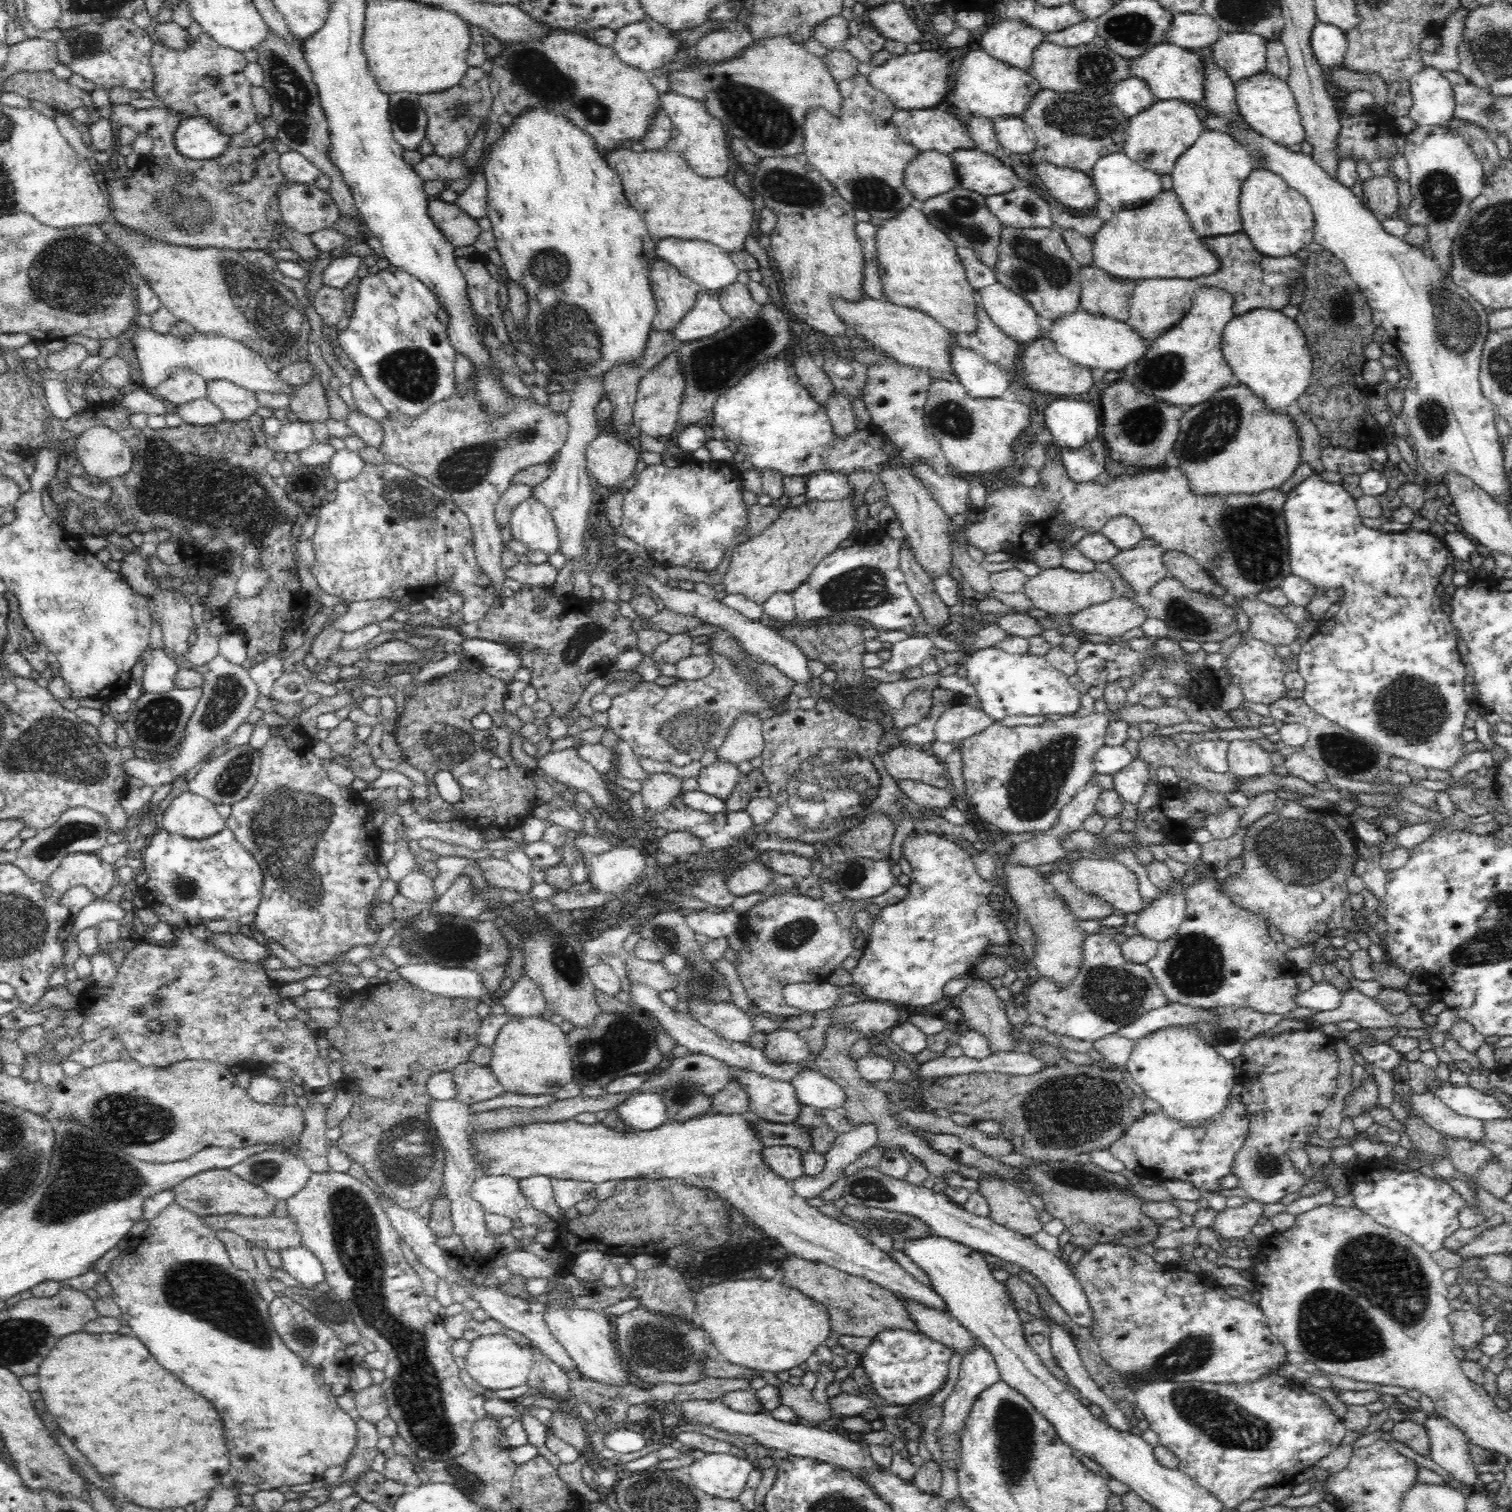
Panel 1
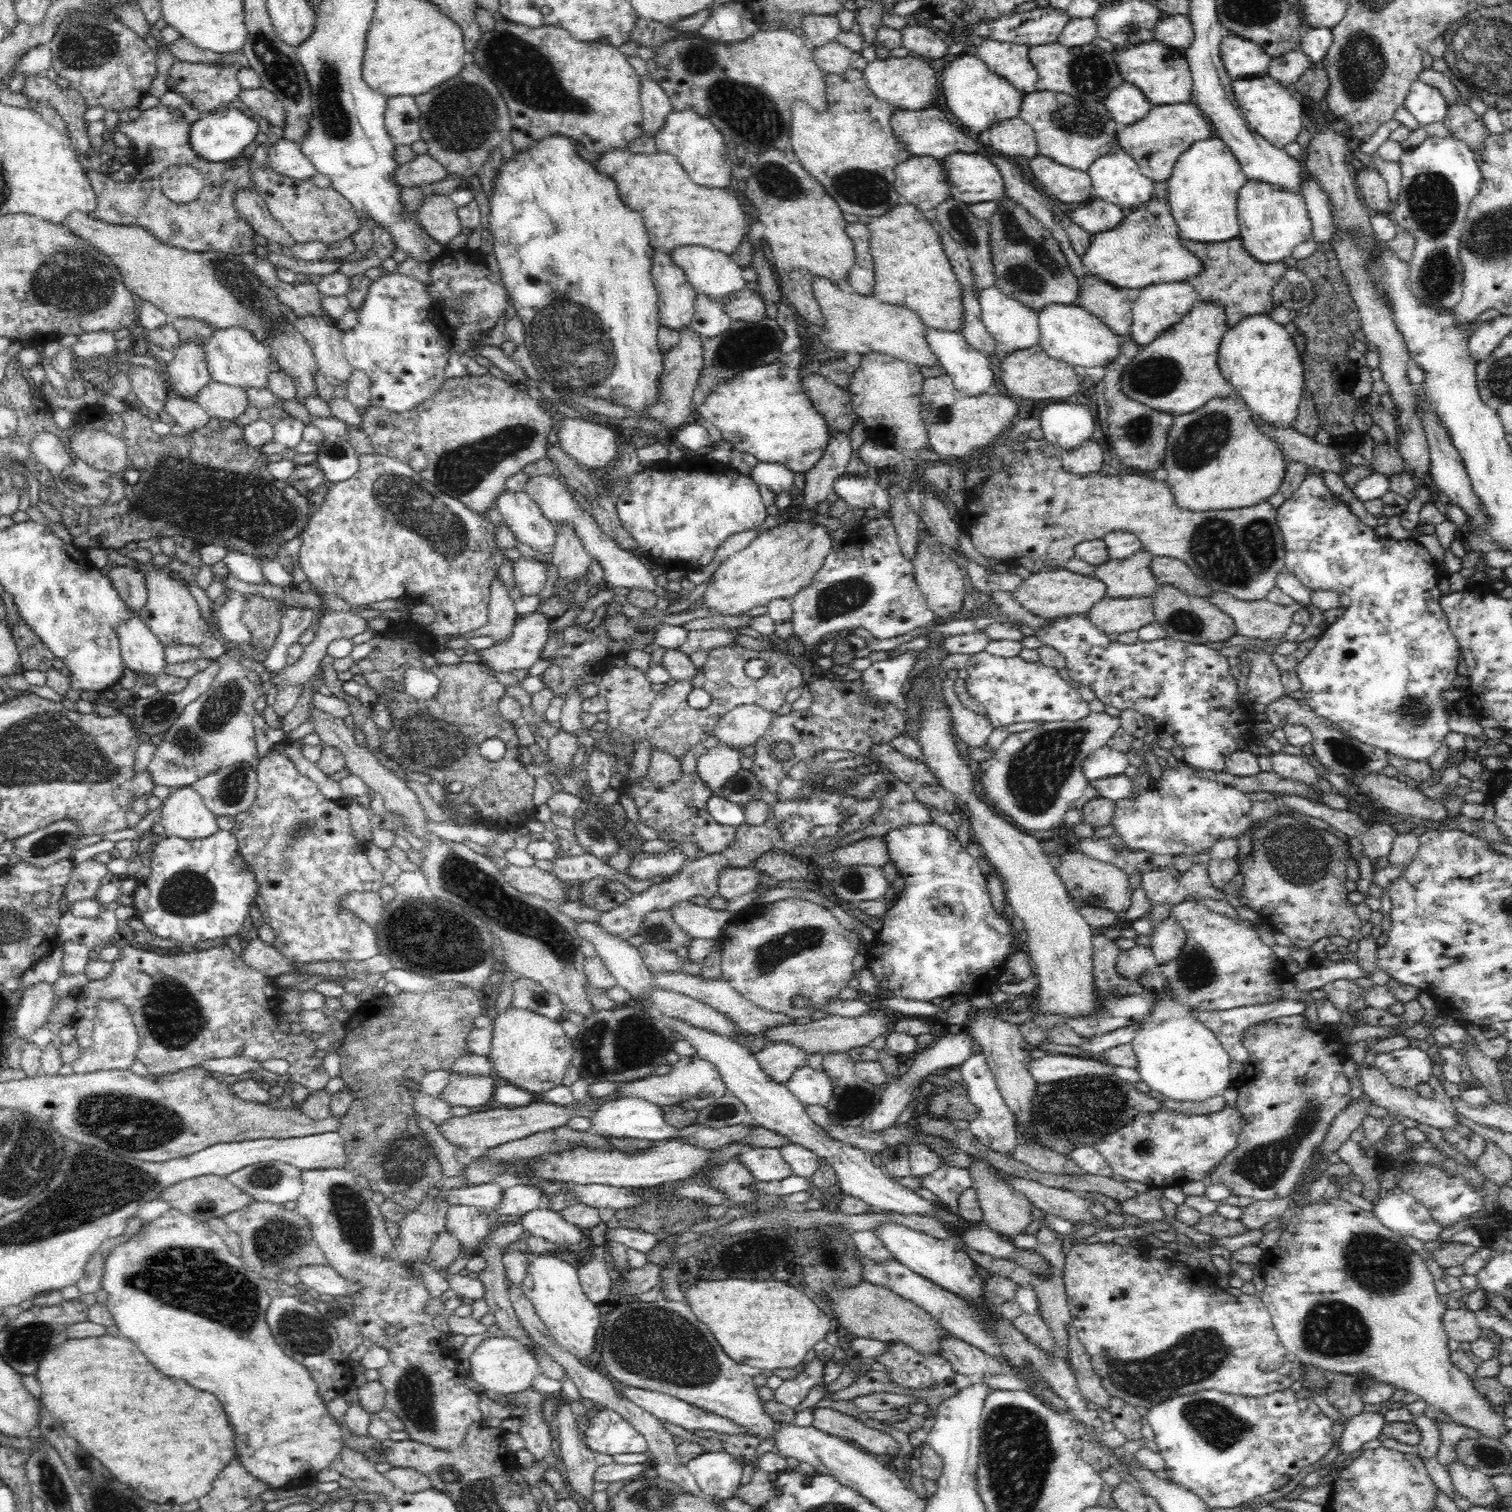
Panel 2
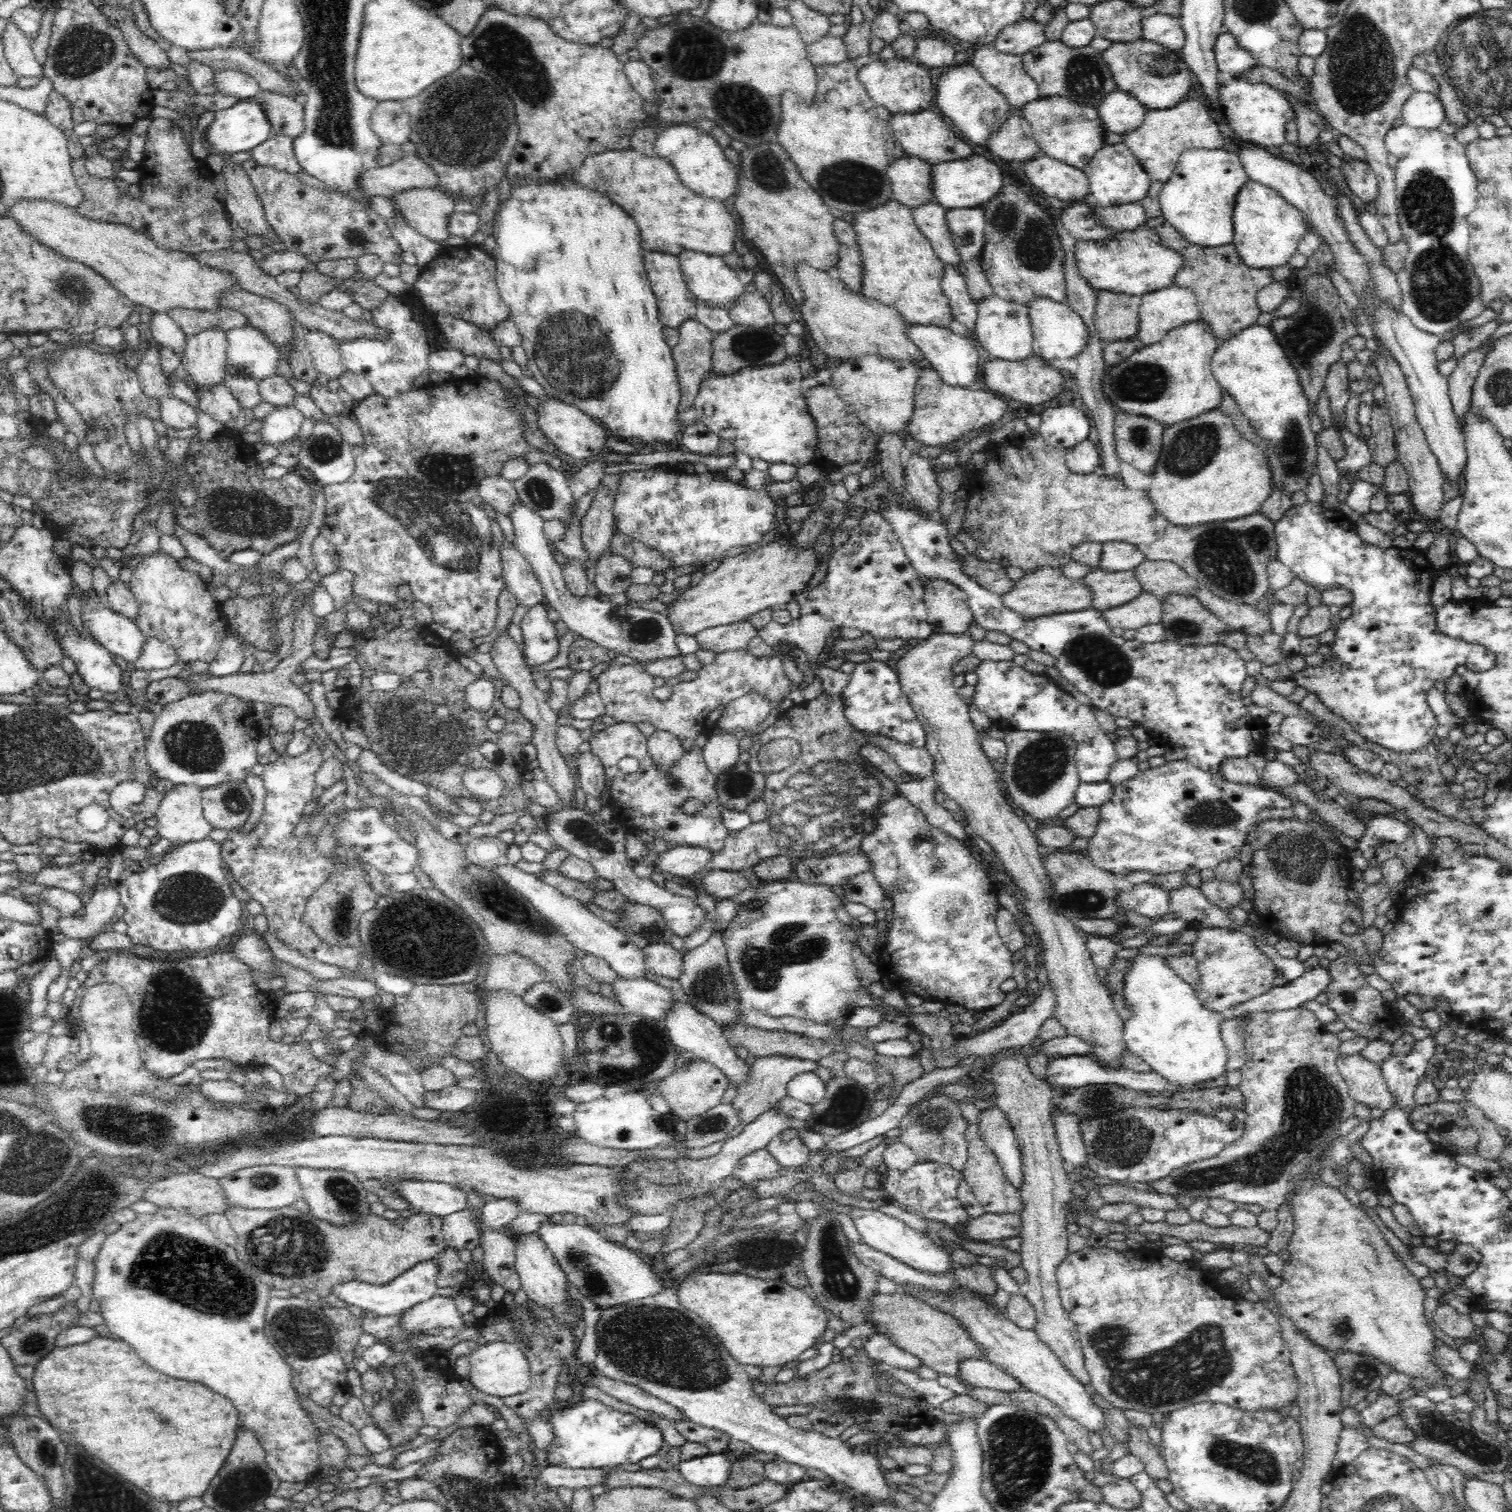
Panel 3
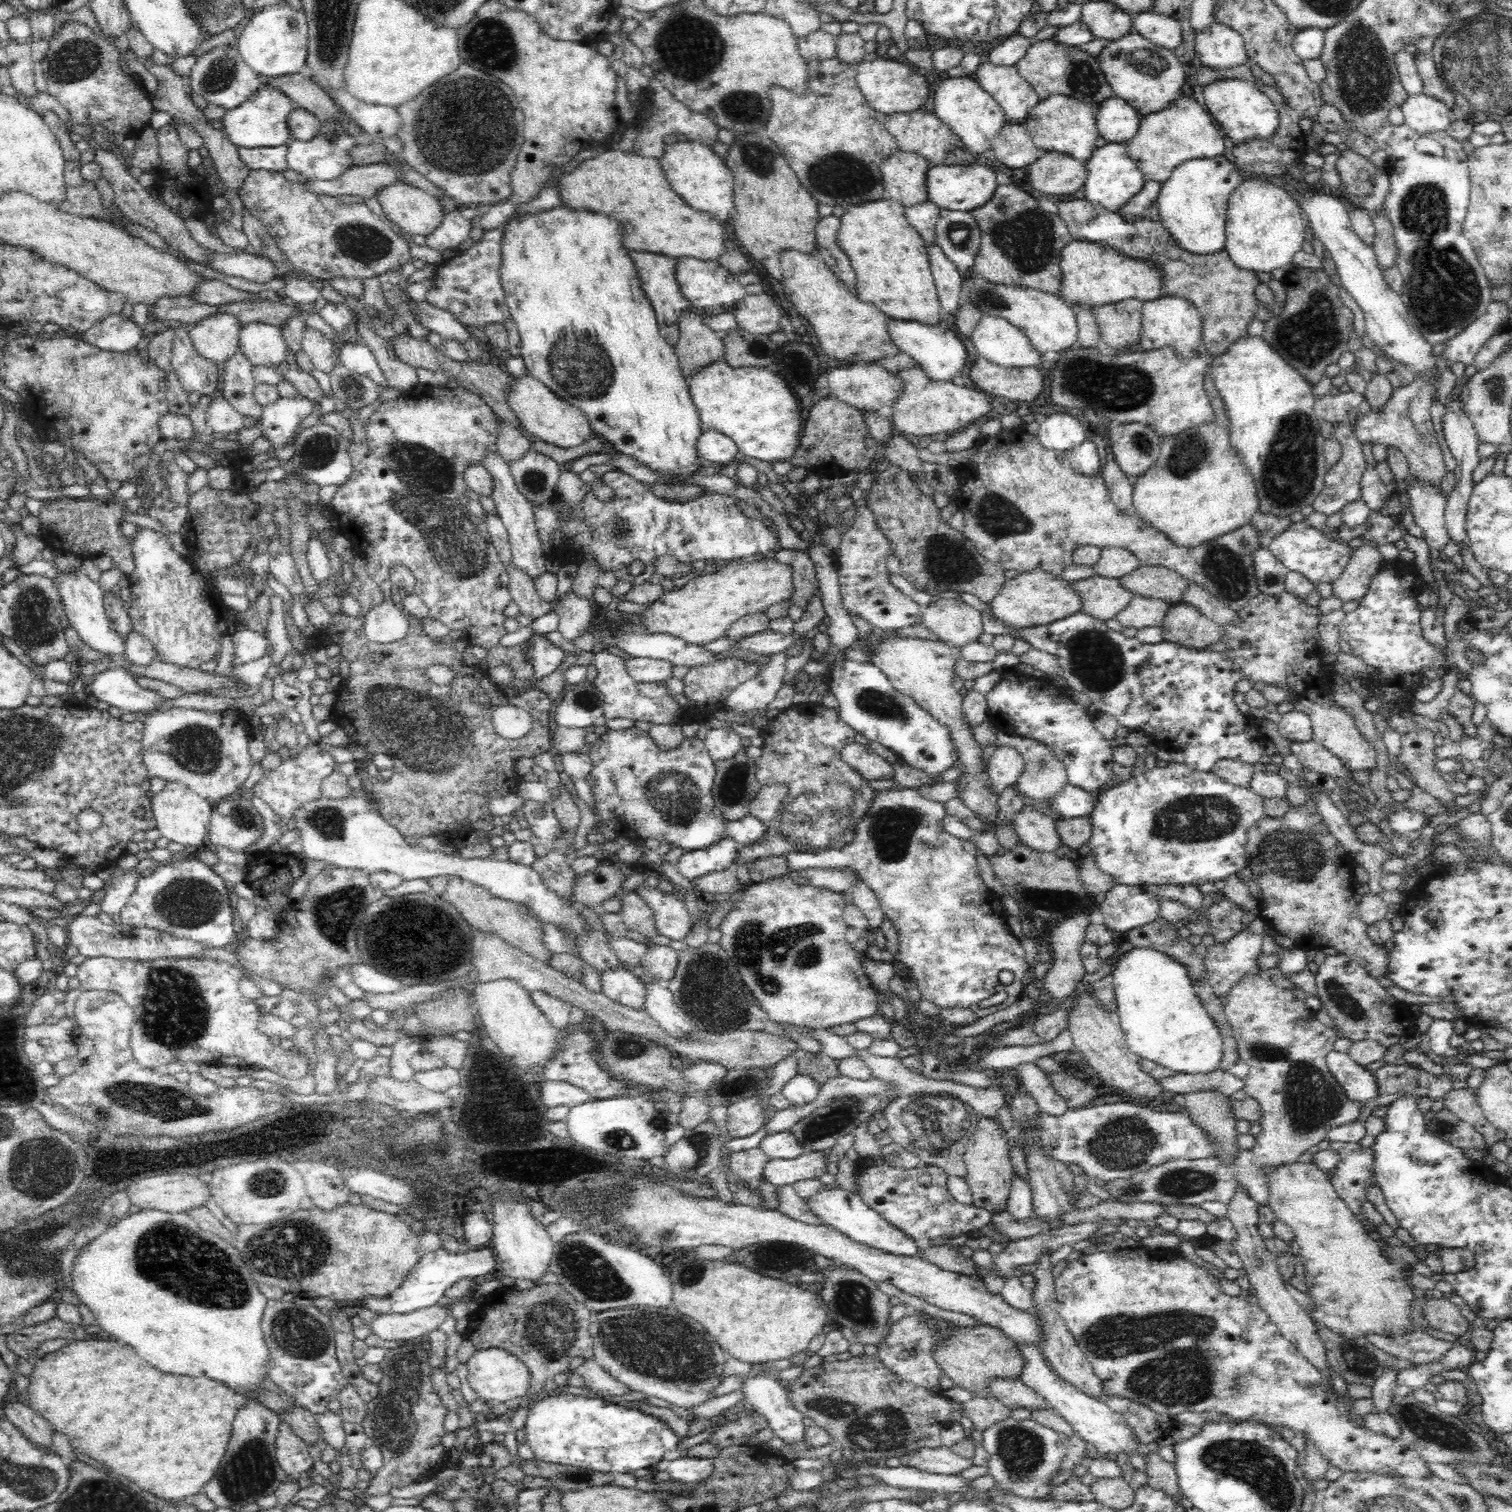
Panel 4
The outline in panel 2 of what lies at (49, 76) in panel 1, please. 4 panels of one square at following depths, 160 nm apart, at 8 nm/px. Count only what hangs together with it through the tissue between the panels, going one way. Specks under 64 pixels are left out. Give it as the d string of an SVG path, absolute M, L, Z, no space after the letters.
M40 74L27 76L21 93L38 104L54 107L58 111L68 125L70 144L76 155L83 158L90 152L88 123L84 121L88 105L76 89L60 87L55 80Z

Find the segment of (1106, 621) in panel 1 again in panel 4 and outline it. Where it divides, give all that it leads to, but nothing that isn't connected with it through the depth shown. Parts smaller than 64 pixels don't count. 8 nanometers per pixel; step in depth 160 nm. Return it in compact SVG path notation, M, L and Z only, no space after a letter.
M1134 595L1115 618L1123 628L1161 627L1171 606L1172 603L1160 599Z

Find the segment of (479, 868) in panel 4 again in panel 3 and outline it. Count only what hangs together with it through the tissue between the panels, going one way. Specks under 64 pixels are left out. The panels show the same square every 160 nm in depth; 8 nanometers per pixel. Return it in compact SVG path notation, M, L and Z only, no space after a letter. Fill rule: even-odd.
M342 808L340 812L346 812L344 820L334 830L336 846L350 846L360 854L362 862L368 862L372 867L387 878L397 877L409 872L415 866L419 866L416 847L405 841L398 832L382 822L382 816L376 808L364 808L364 810L352 809L350 812ZM512 864L500 866L484 866L482 869L490 871L492 875L502 878L514 891L522 893L522 897L532 903L532 907L543 917L550 920L560 934L564 935L577 949L583 950L586 955L596 956L610 965L620 978L634 980L642 978L647 973L643 949L638 948L629 939L629 933L617 929L614 925L598 918L590 912L584 904L574 898L568 898L549 884L542 882L534 874L528 874Z

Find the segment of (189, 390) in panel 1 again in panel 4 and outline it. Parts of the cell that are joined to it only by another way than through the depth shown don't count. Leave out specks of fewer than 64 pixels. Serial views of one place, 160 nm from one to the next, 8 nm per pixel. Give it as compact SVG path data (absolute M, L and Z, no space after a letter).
M216 312L190 329L189 336L196 352L222 366L239 348L242 323L236 315Z

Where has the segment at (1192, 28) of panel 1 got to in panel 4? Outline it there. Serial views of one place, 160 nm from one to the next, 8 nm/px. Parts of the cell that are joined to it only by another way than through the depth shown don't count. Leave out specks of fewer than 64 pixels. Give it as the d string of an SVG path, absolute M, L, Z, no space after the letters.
M1144 11L1132 15L1133 30L1146 40L1168 50L1174 50L1182 42L1182 27L1179 21L1165 14Z

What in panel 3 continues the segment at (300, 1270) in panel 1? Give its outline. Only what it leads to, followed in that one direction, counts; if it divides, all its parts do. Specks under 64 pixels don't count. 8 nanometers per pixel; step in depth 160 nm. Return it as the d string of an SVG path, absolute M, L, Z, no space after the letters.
M430 1258L430 1260L415 1264L386 1286L373 1286L368 1282L346 1282L332 1290L331 1298L344 1301L348 1305L359 1306L364 1311L372 1311L380 1316L399 1315L436 1295L439 1289L436 1283L438 1271L437 1258Z

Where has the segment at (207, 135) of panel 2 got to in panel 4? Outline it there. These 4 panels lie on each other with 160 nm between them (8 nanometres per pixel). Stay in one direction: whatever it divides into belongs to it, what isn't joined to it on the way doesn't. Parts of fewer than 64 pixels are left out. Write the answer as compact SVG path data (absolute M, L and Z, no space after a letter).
M262 84L240 106L232 110L226 110L221 122L224 125L227 139L237 147L252 148L288 145L294 138L291 138L287 118L290 117L291 110L295 106L294 102L282 90L278 90L275 86L270 86L269 84Z

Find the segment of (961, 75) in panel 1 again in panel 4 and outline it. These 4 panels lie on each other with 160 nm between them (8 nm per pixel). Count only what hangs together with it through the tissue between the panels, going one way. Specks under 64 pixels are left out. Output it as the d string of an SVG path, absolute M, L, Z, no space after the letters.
M974 76L942 78L934 91L934 113L974 155L982 154L991 148L992 141L1007 123L1000 103L990 93L980 88Z

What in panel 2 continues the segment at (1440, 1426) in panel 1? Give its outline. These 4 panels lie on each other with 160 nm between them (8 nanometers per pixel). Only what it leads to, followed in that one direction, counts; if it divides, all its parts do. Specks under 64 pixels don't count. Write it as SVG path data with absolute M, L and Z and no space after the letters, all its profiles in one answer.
M1460 1459L1452 1460L1447 1471L1455 1490L1472 1505L1501 1508L1503 1499L1494 1488L1490 1475L1460 1462Z

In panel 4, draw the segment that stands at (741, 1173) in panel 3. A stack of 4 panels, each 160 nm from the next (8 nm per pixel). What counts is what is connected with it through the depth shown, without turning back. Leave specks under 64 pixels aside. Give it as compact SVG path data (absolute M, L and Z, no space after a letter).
M759 1147L742 1150L742 1152L732 1152L729 1158L730 1170L746 1184L756 1183L762 1179L767 1168L766 1164L770 1160Z

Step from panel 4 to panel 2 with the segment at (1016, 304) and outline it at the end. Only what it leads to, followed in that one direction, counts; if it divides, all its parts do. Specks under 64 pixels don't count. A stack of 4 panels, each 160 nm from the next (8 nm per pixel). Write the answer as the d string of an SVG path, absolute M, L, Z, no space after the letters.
M1048 304L1036 311L1036 314L1039 319L1040 348L1044 354L1052 358L1068 365L1084 366L1089 370L1097 364L1106 366L1120 354L1122 338L1105 326L1100 318L1095 317L1079 304L1070 306Z

